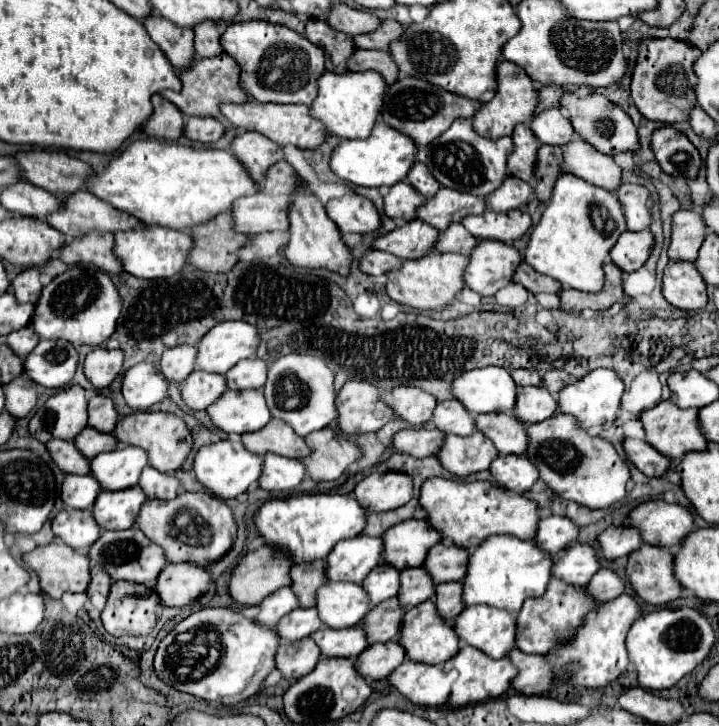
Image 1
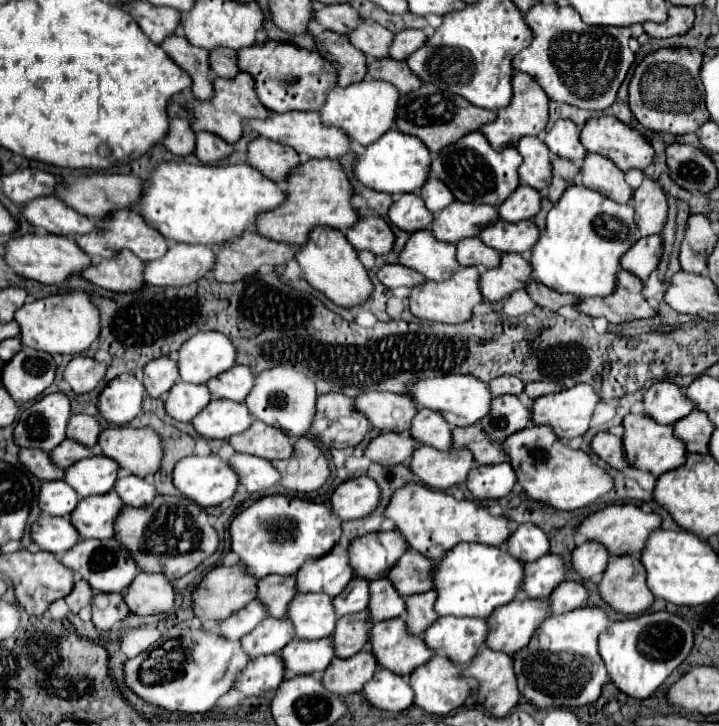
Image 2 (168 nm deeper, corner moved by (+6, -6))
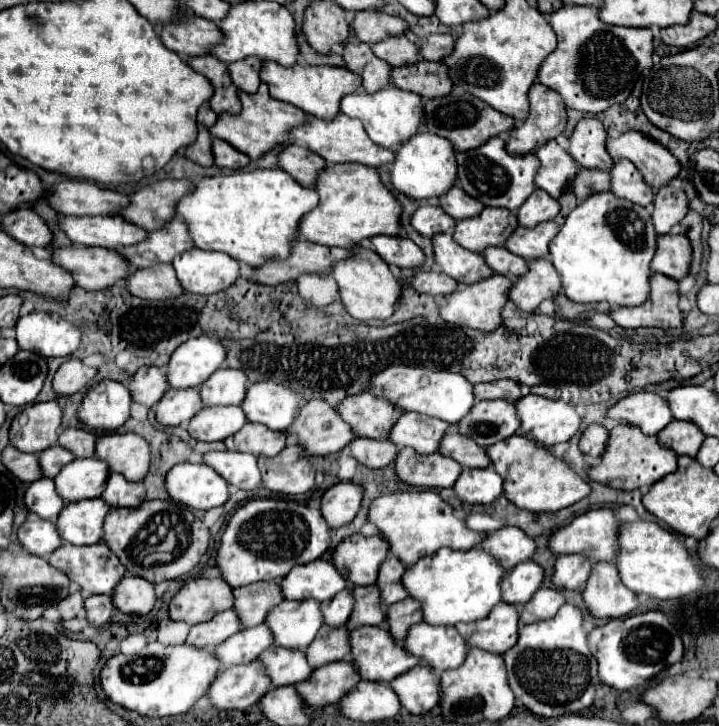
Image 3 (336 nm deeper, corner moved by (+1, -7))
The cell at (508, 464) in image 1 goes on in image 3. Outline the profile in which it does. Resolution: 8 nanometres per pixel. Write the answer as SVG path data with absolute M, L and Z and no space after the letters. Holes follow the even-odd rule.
M464 469L454 485L456 495L472 505L490 505L502 495L502 477L496 469Z

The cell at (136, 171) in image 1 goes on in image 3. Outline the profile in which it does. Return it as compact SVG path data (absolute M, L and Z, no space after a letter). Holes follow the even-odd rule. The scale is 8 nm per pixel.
M276 167L200 177L194 181L194 191L178 201L176 215L188 225L196 247L222 251L240 263L258 267L268 259L288 257L290 239L296 239L300 217L316 205L318 193L314 189L298 185Z

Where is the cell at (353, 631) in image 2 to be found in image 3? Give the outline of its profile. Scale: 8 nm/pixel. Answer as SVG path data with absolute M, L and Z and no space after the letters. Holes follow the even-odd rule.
M324 625L316 639L306 649L308 663L316 669L340 659L350 659L350 643L348 643L348 629L342 627L328 627Z

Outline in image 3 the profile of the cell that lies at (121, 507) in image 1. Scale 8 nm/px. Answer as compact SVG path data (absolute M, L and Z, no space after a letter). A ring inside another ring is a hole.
M102 497L68 503L62 509L56 527L62 539L70 541L72 545L94 545L104 537L102 525L108 511L110 507Z

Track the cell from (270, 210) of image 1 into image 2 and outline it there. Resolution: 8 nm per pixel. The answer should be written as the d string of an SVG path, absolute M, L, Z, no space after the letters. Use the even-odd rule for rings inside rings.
M307 160L299 168L291 172L291 176L285 182L287 188L287 202L271 212L265 212L257 220L257 230L261 236L267 236L277 242L289 242L295 246L303 246L309 240L309 234L315 226L327 226L337 228L341 232L347 232L357 220L359 212L353 206L353 184L339 164L339 160Z

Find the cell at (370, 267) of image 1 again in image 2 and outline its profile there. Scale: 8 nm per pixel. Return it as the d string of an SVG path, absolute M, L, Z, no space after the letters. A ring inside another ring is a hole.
M387 264L383 266L379 272L377 272L377 278L387 286L387 288L397 288L397 286L417 286L417 284L423 284L425 282L425 276L407 268L407 266L401 266L401 264Z

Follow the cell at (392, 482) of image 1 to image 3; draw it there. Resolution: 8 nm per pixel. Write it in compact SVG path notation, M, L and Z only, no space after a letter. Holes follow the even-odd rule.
M338 483L322 497L322 515L332 529L348 525L362 505L364 489L356 483Z

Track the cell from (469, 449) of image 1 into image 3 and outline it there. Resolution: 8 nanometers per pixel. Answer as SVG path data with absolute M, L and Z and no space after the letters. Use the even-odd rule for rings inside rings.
M400 449L394 463L400 481L414 487L452 487L462 473L458 461L440 453L422 455L414 449Z

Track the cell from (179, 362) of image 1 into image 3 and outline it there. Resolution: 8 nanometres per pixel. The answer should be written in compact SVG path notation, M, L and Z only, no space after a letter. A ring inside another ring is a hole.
M140 367L130 379L130 391L134 401L146 407L154 407L160 401L160 397L164 397L166 389L166 373L162 373L158 367Z

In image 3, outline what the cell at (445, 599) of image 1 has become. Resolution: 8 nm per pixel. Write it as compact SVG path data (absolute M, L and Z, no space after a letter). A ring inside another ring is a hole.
M406 597L400 603L394 603L386 611L388 623L390 623L390 633L394 635L396 641L404 641L408 629L420 621L424 621L422 613L422 603L416 601L414 597Z

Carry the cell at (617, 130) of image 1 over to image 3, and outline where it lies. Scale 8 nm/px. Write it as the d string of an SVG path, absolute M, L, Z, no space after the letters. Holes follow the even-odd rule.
M622 133L620 137L606 139L606 149L612 159L628 159L642 173L644 181L658 189L674 179L680 171L678 159L660 143L644 137L644 133Z

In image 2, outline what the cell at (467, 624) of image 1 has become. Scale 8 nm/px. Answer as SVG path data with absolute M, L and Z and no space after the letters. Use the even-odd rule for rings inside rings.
M445 616L435 620L423 634L425 644L435 654L447 656L457 666L467 666L485 644L487 624L483 618Z

